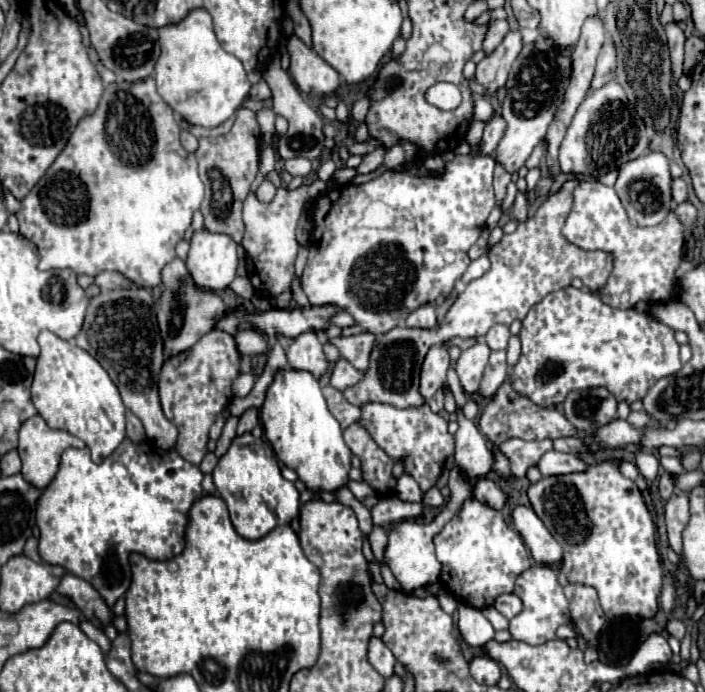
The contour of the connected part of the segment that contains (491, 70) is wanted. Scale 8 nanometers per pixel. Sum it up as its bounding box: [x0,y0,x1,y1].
[475,30,521,96]

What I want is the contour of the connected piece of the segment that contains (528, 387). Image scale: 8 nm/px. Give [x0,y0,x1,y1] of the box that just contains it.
[513,286,681,406]

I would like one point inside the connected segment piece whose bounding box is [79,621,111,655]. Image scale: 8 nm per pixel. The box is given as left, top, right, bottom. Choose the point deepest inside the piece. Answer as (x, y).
(98, 636)

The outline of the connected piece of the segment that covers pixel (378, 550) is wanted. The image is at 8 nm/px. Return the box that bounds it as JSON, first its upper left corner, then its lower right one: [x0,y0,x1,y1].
[369,526,387,562]

